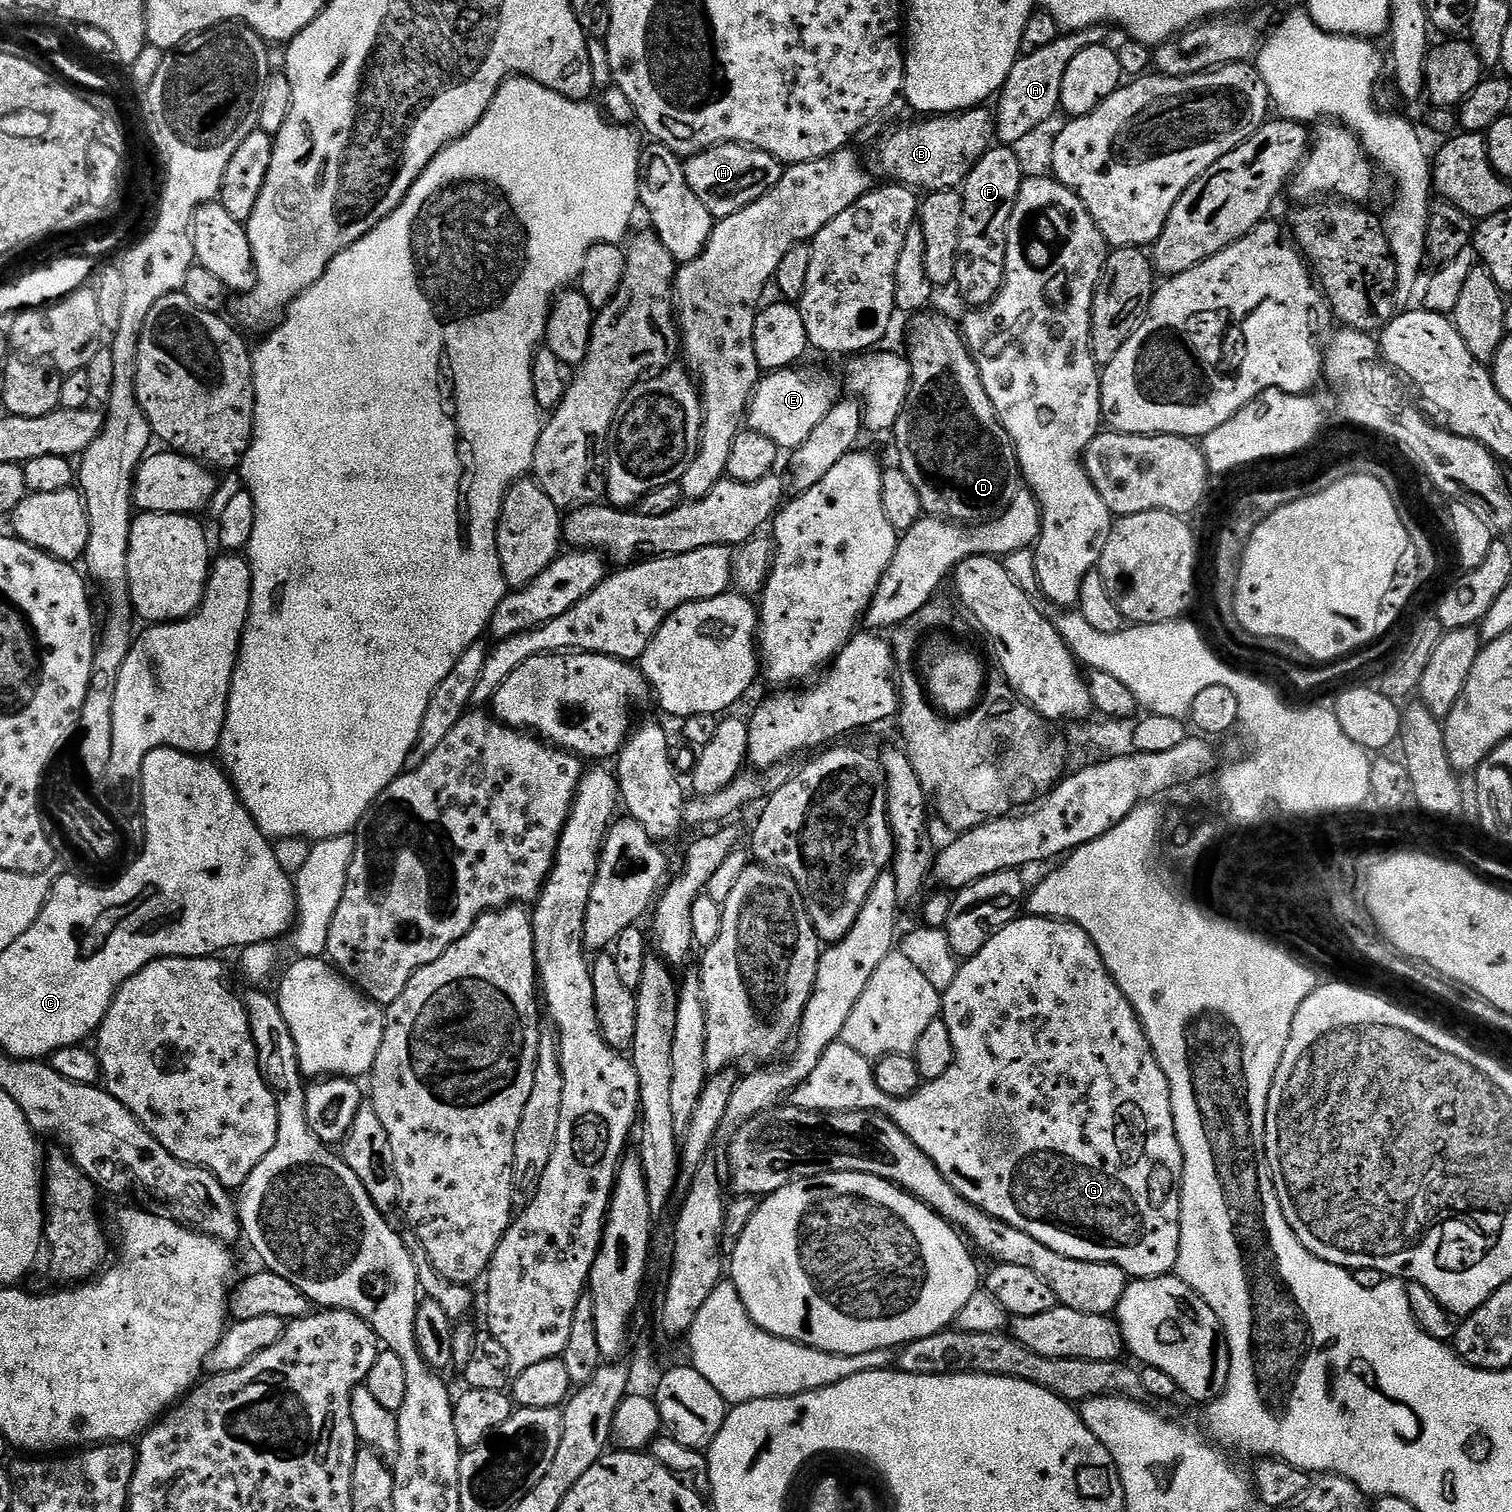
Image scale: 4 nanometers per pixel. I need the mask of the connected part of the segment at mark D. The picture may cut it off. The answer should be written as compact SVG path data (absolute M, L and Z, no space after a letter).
M932 311L913 315L908 328L906 359L912 367L912 385L894 429L896 448L900 451L898 467L913 484L927 515L965 526L979 526L1001 516L1022 490L1020 463L1016 447L1000 425L994 402L990 402L990 394L982 386L980 367L968 349L963 331L954 321Z

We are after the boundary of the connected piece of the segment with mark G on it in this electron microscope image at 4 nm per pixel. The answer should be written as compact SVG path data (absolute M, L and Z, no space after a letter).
M1031 914L1021 915L1006 926L1002 926L1002 930L995 932L986 942L986 946L982 946L982 950L978 950L978 954L974 954L969 960L963 961L957 967L954 982L942 994L942 1019L946 1022L946 1026L950 1030L950 1038L954 1042L952 1065L950 1070L946 1070L946 1074L942 1074L942 1078L921 1083L920 1088L914 1095L895 1100L886 1094L882 1094L882 1090L878 1090L878 1086L874 1082L873 1065L867 1058L862 1054L858 1054L858 1050L850 1050L850 1046L837 1042L831 1044L825 1050L818 1062L818 1066L814 1066L814 1070L810 1070L807 1078L801 1080L795 1092L791 1093L791 1103L797 1108L810 1110L811 1112L878 1112L882 1116L888 1116L898 1126L898 1130L902 1130L902 1134L906 1134L906 1138L910 1138L910 1142L914 1142L914 1146L918 1146L918 1150L922 1150L922 1154L926 1154L926 1158L930 1158L930 1162L934 1162L934 1166L938 1166L942 1178L946 1178L946 1182L950 1182L950 1186L954 1186L954 1190L958 1190L958 1194L962 1194L962 1198L966 1198L986 1214L998 1218L1003 1224L1008 1224L1011 1228L1017 1228L1026 1234L1030 1234L1030 1238L1042 1242L1042 1246L1054 1250L1059 1256L1074 1258L1075 1260L1113 1264L1121 1268L1129 1278L1149 1280L1155 1276L1169 1275L1175 1269L1178 1250L1180 1249L1180 1184L1184 1181L1184 1159L1182 1158L1180 1143L1176 1137L1170 1090L1166 1082L1166 1074L1162 1074L1162 1066L1158 1066L1156 1055L1152 1052L1150 1042L1144 1033L1144 1027L1142 1027L1139 1018L1136 1016L1136 1011L1130 1006L1130 1002L1124 997L1122 990L1116 985L1112 975L1106 970L1104 959L1100 957L1100 951L1096 949L1091 938L1077 924L1070 924L1066 920L1045 918Z

